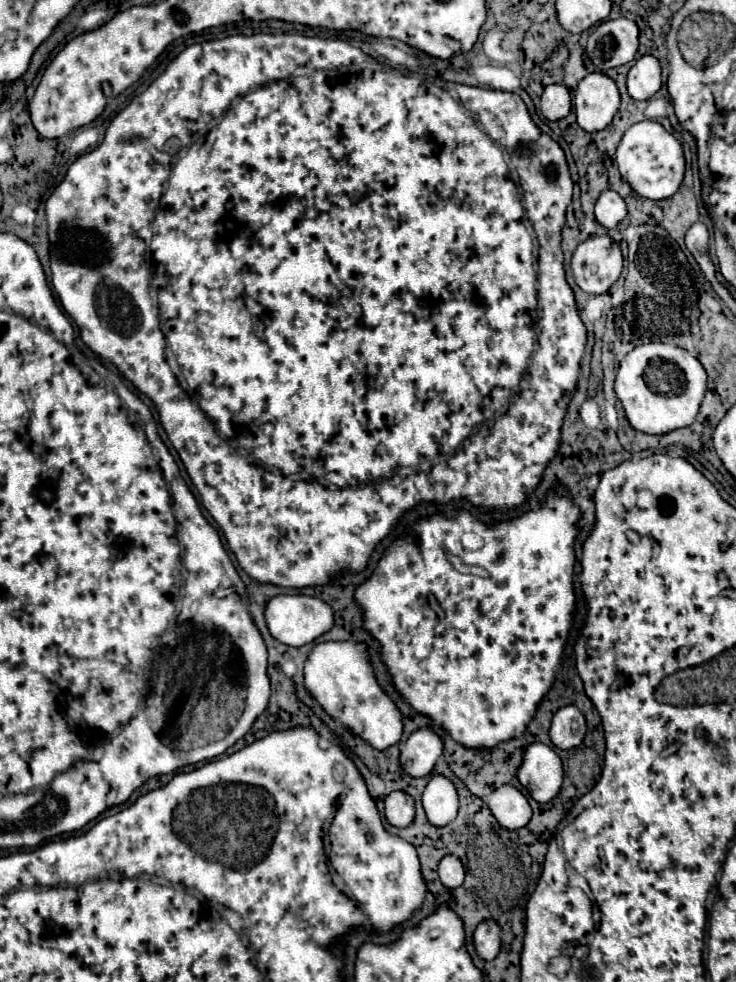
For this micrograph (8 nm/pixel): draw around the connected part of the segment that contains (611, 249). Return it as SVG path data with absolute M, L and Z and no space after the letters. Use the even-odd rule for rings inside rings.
M591 236L575 248L571 258L571 270L581 290L591 294L603 294L621 276L621 248L609 236Z

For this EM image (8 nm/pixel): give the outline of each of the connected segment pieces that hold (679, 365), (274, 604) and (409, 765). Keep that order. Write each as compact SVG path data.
M651 342L631 350L623 358L615 380L615 392L625 408L627 420L635 430L647 434L667 434L693 424L705 390L707 372L699 360L683 348L663 342Z
M281 594L281 596L271 598L267 604L267 610L265 610L265 620L267 620L269 632L273 634L273 638L277 638L279 642L283 642L287 646L311 644L315 638L329 632L335 624L333 610L327 602L313 598L313 596L301 596L301 594L295 594L295 596Z
M425 726L415 730L409 736L409 740L401 746L401 766L413 778L427 776L431 774L441 754L443 754L441 736Z

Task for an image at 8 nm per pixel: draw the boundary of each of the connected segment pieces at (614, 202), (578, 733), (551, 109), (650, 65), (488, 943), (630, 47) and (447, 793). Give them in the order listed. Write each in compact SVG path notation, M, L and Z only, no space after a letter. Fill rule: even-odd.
M607 190L597 198L595 204L595 218L601 226L605 228L615 228L623 218L627 216L627 206L625 200L615 192Z
M563 706L563 708L559 708L559 712L555 712L555 716L551 720L549 736L557 748L569 750L583 742L586 732L586 720L579 712L579 708Z
M551 84L543 90L541 96L541 112L549 120L561 120L571 112L571 96L567 86Z
M641 56L627 74L627 88L633 100L647 100L661 88L661 64L655 56Z
M483 920L475 930L475 950L483 960L493 960L501 948L501 926L495 920Z
M629 18L605 20L587 40L587 56L601 70L627 64L639 48L639 28Z
M433 774L423 792L423 808L431 824L449 824L457 816L457 790L453 782L441 774Z

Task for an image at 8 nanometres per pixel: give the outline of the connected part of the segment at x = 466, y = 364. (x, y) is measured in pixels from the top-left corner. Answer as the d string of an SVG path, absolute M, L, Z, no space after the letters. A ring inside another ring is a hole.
M237 34L187 46L143 94L133 98L133 102L117 114L117 120L123 120L125 124L127 120L133 120L133 134L117 134L113 140L107 136L95 150L79 156L45 204L51 242L51 282L65 312L77 322L81 340L95 354L111 360L139 392L155 402L159 420L201 494L202 506L219 524L239 566L253 580L283 588L309 588L329 584L343 572L361 572L375 546L421 502L449 504L451 500L467 500L481 512L511 512L529 500L539 486L547 464L559 450L561 426L577 386L587 330L579 318L573 290L565 280L563 250L559 248L565 210L572 202L574 187L567 158L563 148L535 126L519 94L459 83L445 86L439 77L421 77L413 72L401 74L400 70L377 62L340 38ZM303 66L313 72L303 74ZM203 128L207 134L201 144L195 142L195 164L187 164L187 156L181 156L177 164L169 168L171 156L163 150L167 140L177 138L181 146L191 146L193 136ZM489 134L497 134L495 140L491 140ZM503 152L509 154L509 162L515 166L524 195L523 206ZM153 218L153 240L151 246L147 246L137 232L143 226L152 227ZM531 237L536 247L533 247ZM151 284L157 292L157 306L151 304ZM165 344L171 346L189 392L199 406L187 396L169 370L169 364L165 362ZM489 420L493 420L491 425L482 425L479 432L473 433L477 426ZM225 438L237 442L237 446L245 448L255 460L281 470L285 476L311 476L307 480L329 482L337 486L337 490L323 488L317 482L293 482L281 474L271 474L249 464L245 458L233 454L233 448ZM437 456L451 458L443 464L435 464L429 474L411 474L409 480L381 480L399 466L419 468L421 462L435 460Z

